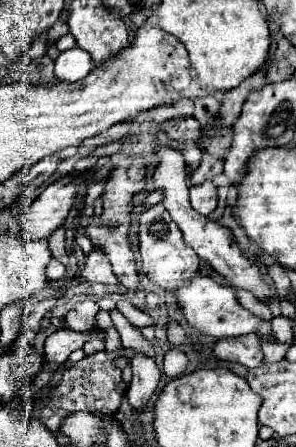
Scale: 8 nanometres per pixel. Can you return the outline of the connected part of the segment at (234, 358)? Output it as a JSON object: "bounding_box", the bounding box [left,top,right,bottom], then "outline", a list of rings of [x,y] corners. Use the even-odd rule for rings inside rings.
{"bounding_box":[215,335,263,369],"outline":[[[245,335],[245,337],[235,337],[235,339],[221,339],[215,345],[215,357],[231,363],[245,365],[247,369],[255,369],[263,363],[263,353],[261,353],[261,343],[257,341],[257,335]]]}

